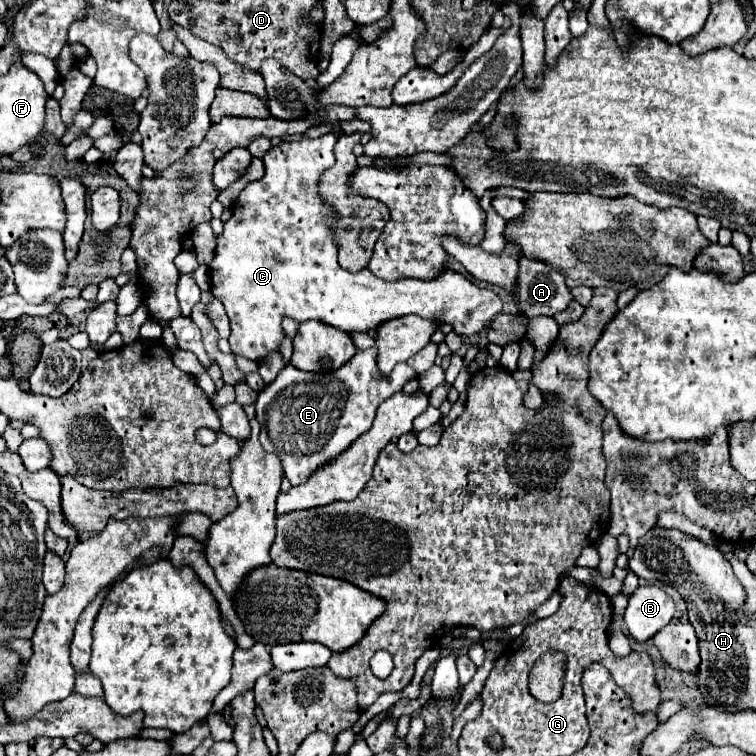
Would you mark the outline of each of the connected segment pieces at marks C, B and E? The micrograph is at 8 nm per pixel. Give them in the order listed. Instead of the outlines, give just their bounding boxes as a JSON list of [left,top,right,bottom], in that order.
[[210,134,502,362],[624,586,674,640],[256,347,416,486]]

